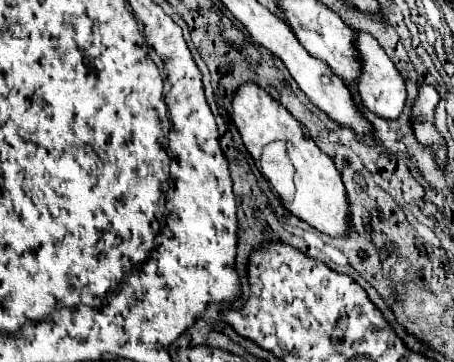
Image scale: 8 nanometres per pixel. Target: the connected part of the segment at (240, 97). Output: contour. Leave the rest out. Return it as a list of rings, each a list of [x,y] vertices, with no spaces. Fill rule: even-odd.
[[[245,83],[235,91],[231,119],[237,125],[241,139],[255,161],[259,161],[261,149],[267,143],[271,143],[275,139],[281,139],[287,143],[287,155],[293,161],[296,169],[295,194],[288,207],[290,213],[331,237],[345,235],[345,231],[347,231],[345,219],[349,219],[345,187],[341,183],[341,177],[339,177],[333,161],[313,143],[313,139],[309,135],[305,135],[305,129],[301,127],[301,123],[297,119],[293,119],[293,115],[289,115],[289,111],[285,111],[285,107],[281,107],[281,103],[277,103],[263,87],[257,87],[257,83]],[[307,175],[317,175],[317,179],[311,177],[311,181],[303,181],[303,179],[309,179]]]

